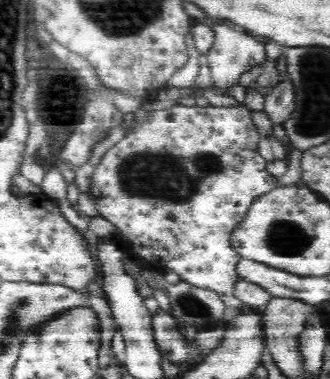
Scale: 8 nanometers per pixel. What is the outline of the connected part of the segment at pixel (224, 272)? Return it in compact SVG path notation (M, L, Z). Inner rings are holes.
M177 103L171 108L151 111L141 124L131 124L129 130L114 146L111 146L99 160L91 176L91 185L88 190L89 196L95 200L95 206L98 214L110 220L122 232L121 240L117 240L118 245L123 252L136 256L138 261L146 260L147 264L155 270L170 269L180 276L180 280L185 280L195 286L213 290L217 293L223 307L229 317L243 314L245 306L235 296L234 288L240 278L235 272L235 264L239 260L239 255L231 249L229 243L229 232L231 228L243 218L249 204L253 202L255 196L269 192L279 185L278 176L271 174L267 170L268 160L258 151L259 132L252 122L250 116L251 110L241 105L237 107L214 107L209 105L205 108L184 106Z

